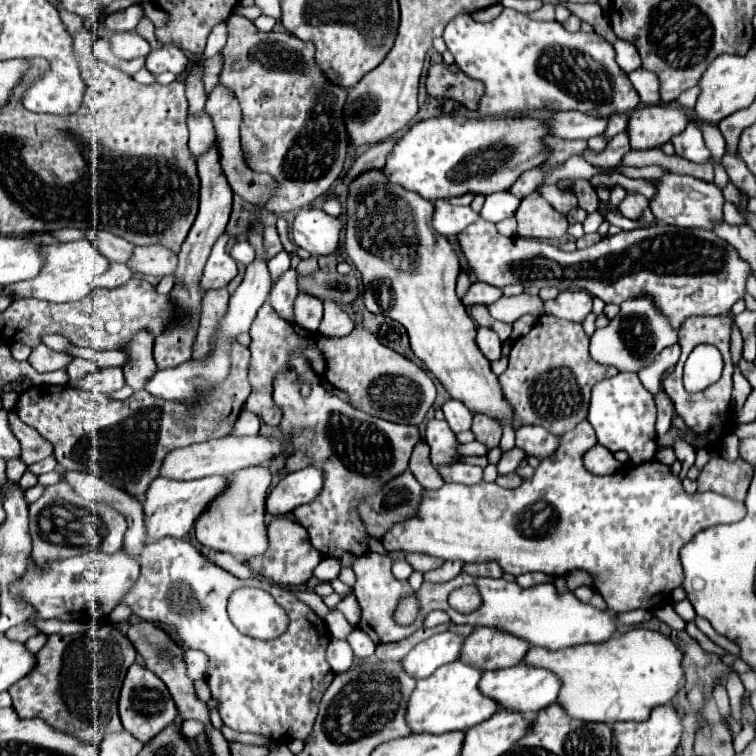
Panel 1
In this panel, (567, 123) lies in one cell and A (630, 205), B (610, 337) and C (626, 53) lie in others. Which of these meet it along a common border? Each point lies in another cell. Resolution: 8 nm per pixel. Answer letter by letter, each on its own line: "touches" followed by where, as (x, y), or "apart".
A: apart
B: apart
C: apart

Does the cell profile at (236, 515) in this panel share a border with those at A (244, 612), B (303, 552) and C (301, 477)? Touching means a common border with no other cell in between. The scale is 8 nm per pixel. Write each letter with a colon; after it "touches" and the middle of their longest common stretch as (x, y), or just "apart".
A: apart
B: touches (268, 544)
C: touches (265, 505)

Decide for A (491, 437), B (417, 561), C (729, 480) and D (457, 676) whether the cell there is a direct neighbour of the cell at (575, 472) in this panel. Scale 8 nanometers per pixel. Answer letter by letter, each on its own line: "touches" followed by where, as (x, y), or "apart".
A: apart
B: touches (427, 554)
C: touches (721, 494)
D: apart

